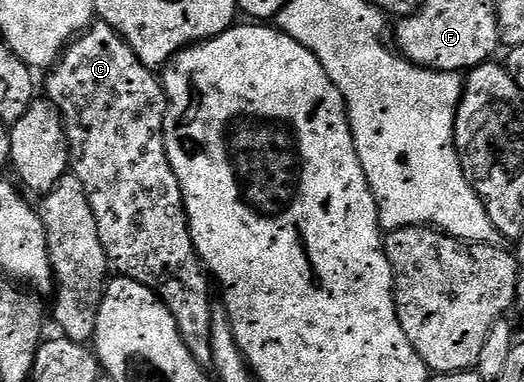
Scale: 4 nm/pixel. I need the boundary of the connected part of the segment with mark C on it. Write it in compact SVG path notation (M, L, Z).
M101 19L95 20L85 33L78 34L66 46L48 76L45 96L62 112L66 139L70 143L70 169L73 177L84 183L106 258L119 274L147 285L158 296L176 319L176 327L188 351L192 351L201 365L209 366L212 359L212 315L216 308L215 302L210 302L212 281L192 243L180 183L176 179L176 171L172 171L172 163L168 163L166 140L162 137L162 125L166 121L166 91L161 80L155 70L140 63L130 44Z

